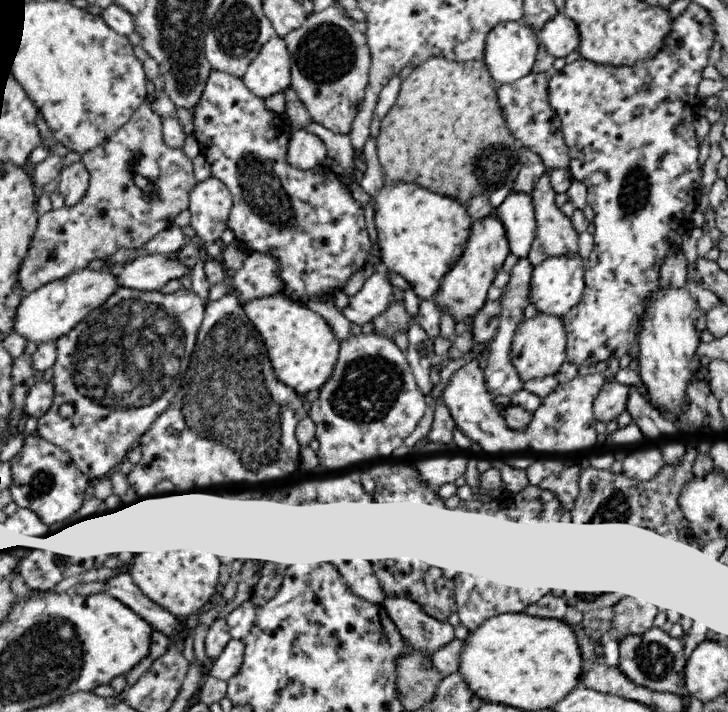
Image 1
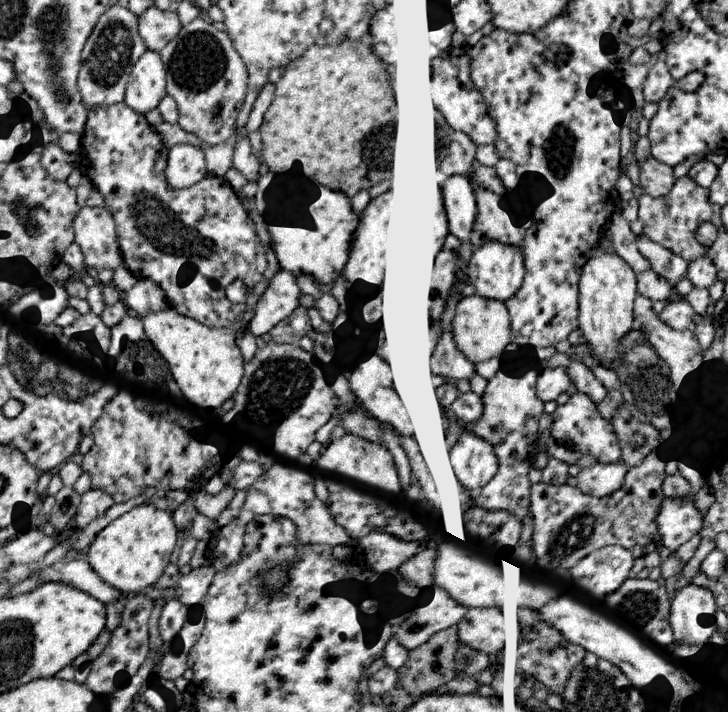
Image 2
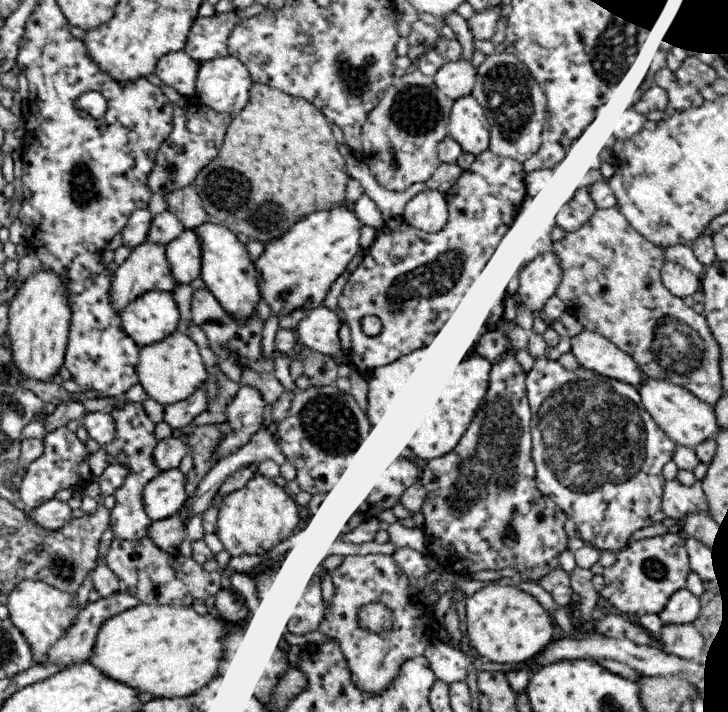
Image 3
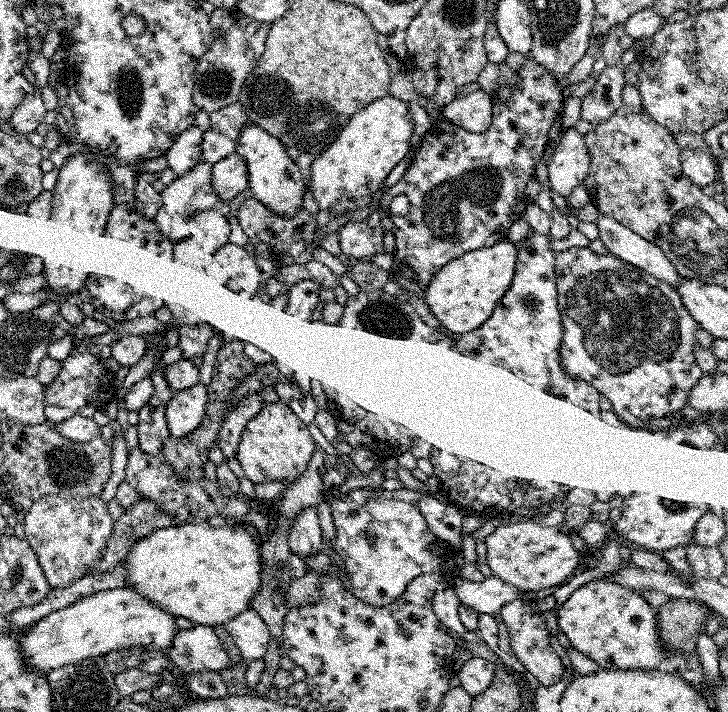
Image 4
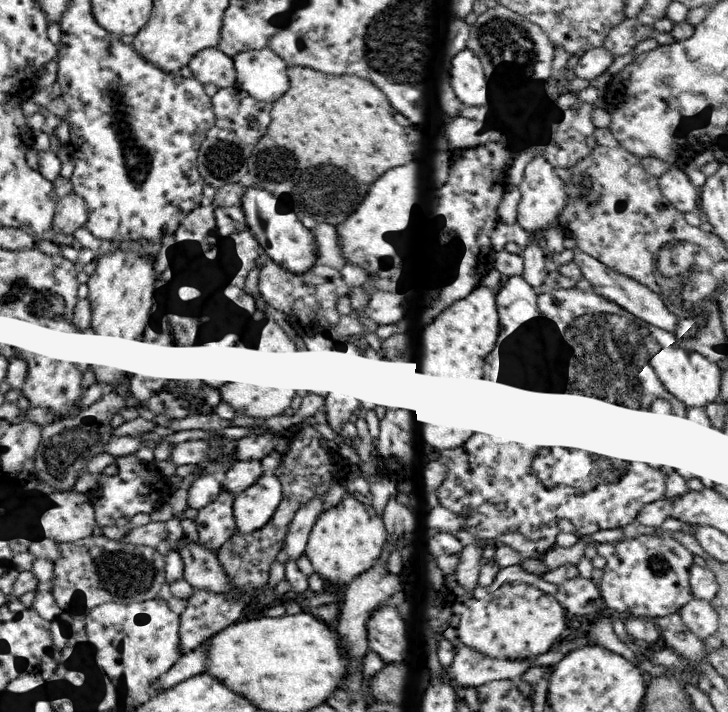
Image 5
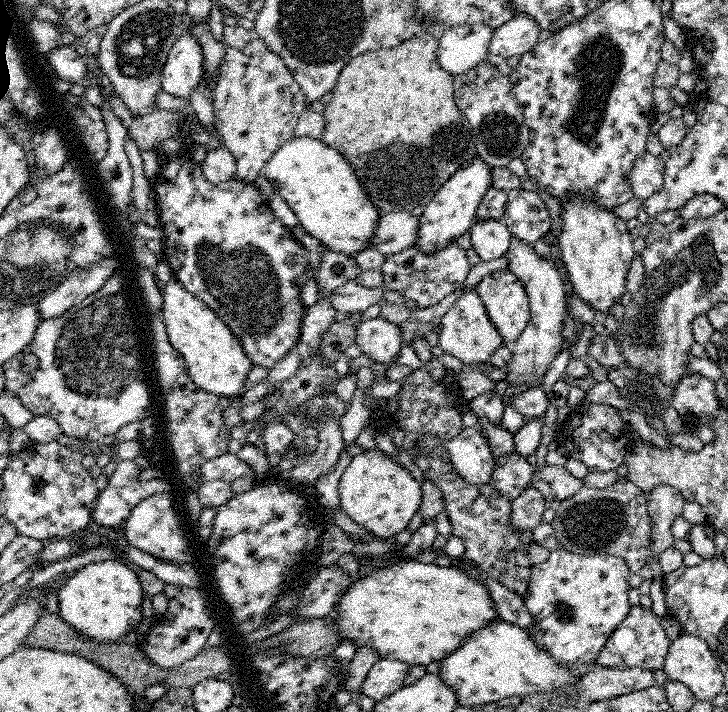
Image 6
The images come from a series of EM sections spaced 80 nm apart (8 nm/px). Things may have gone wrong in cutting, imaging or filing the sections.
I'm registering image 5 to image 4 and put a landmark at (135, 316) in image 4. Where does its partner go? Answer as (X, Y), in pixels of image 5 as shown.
(191, 417)

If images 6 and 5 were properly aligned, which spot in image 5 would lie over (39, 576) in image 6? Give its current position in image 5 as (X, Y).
(659, 657)

